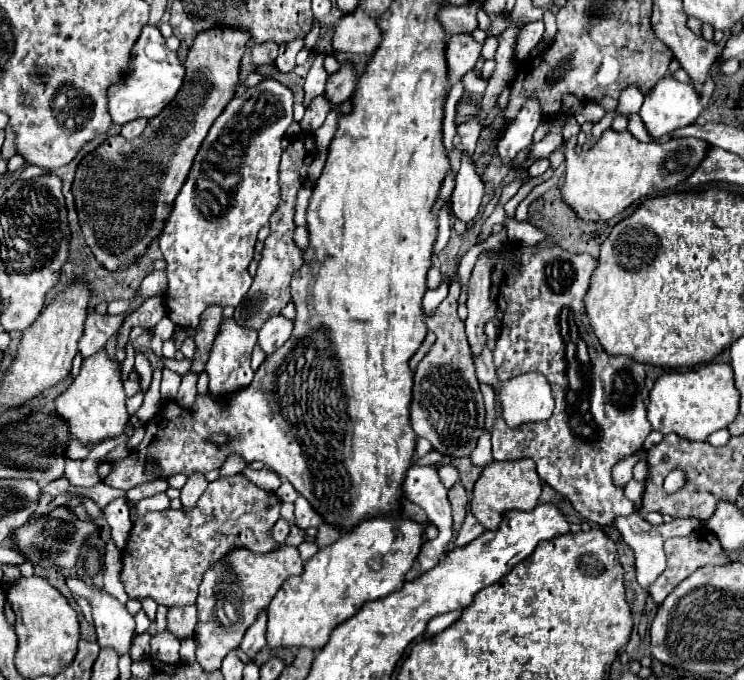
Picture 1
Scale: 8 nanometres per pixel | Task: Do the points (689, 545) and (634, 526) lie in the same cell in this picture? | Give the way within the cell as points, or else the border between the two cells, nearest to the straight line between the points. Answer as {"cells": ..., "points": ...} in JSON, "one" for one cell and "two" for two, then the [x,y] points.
{"cells":"two","points":[[647,591],[666,569],[666,555],[663,543],[671,537],[690,535],[693,531],[703,527]]}

